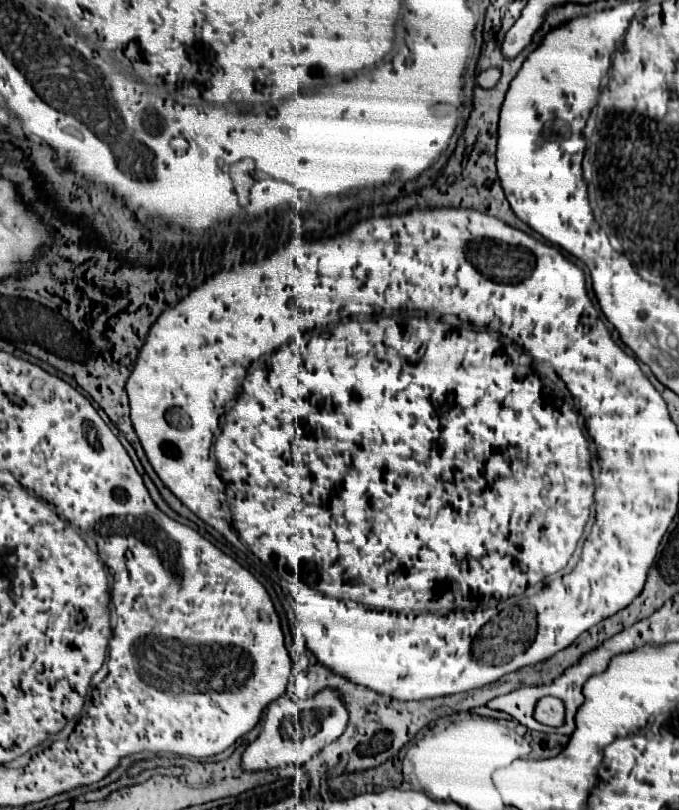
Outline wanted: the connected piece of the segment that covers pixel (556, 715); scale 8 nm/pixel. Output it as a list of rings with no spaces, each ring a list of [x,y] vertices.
[[[545,696],[535,704],[533,716],[537,722],[545,724],[545,726],[561,726],[565,722],[565,706],[559,698],[551,698]]]

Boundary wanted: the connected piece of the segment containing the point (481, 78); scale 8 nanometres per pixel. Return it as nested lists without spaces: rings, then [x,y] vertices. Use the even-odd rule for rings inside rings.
[[[489,68],[489,70],[481,72],[475,80],[477,80],[477,86],[481,86],[481,88],[493,88],[499,82],[499,78],[501,78],[501,70]]]

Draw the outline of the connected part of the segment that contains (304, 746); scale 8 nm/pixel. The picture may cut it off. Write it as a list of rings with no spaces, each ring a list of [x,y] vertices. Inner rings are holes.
[[[323,690],[311,700],[305,702],[305,706],[291,706],[285,704],[269,704],[263,712],[263,730],[257,736],[255,742],[251,742],[243,756],[241,756],[241,770],[245,772],[259,772],[259,770],[273,770],[279,766],[303,766],[307,760],[317,756],[327,744],[335,742],[345,726],[347,726],[347,710],[343,708],[343,702],[339,700],[335,690]],[[277,718],[277,720],[275,720]],[[281,724],[281,726],[275,726]]]

